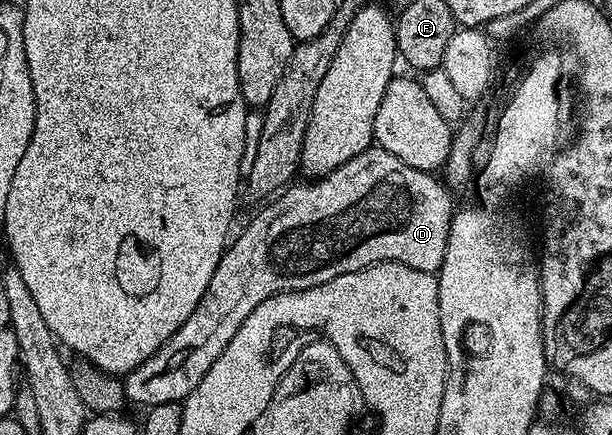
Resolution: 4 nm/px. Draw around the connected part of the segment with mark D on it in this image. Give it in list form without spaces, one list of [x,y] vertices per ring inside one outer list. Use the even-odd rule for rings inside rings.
[[[372,145],[365,153],[357,153],[357,157],[345,161],[345,165],[307,182],[311,184],[296,182],[274,201],[260,206],[263,208],[248,221],[247,228],[239,236],[236,234],[230,240],[221,261],[217,261],[209,289],[205,289],[201,301],[197,301],[197,309],[189,313],[189,321],[185,321],[185,325],[181,325],[181,329],[177,329],[177,333],[173,333],[173,337],[153,353],[153,357],[127,372],[123,388],[128,400],[132,404],[140,403],[143,409],[166,403],[182,404],[189,393],[201,385],[201,377],[209,373],[213,361],[225,353],[225,345],[229,345],[233,333],[245,325],[245,317],[249,317],[249,313],[269,297],[325,285],[325,281],[333,281],[333,277],[364,271],[375,263],[400,263],[418,271],[438,272],[449,245],[453,206],[452,192],[435,178],[434,174],[405,165],[405,161],[393,157],[393,153],[384,147]]]

